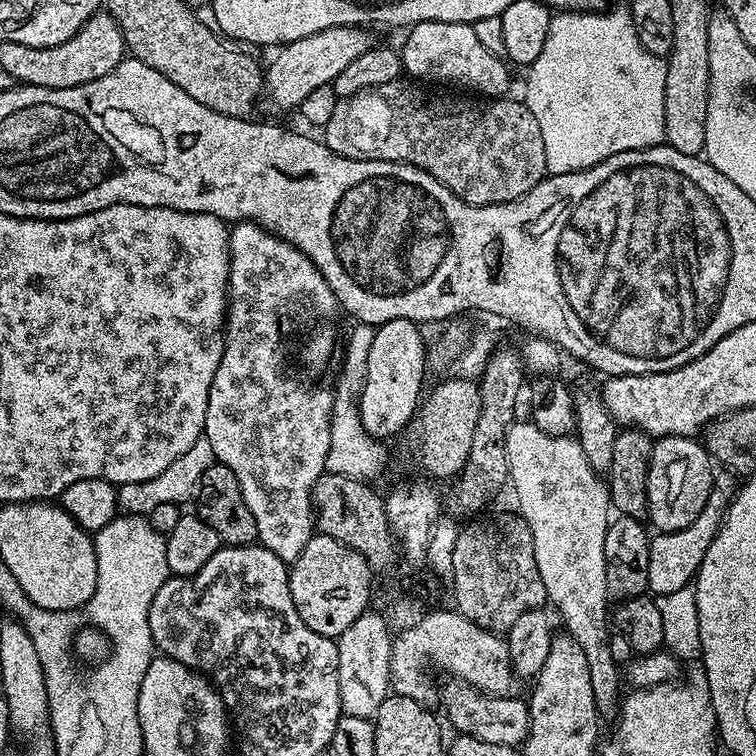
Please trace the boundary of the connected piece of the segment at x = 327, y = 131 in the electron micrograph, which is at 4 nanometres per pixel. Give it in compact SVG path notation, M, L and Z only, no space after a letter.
M401 78L394 82L386 82L386 86L374 86L365 92L337 99L334 114L331 116L330 122L326 122L326 126L322 129L324 144L332 152L337 152L340 156L351 160L385 160L399 164L413 164L415 168L420 168L426 174L438 178L438 182L442 182L442 186L446 186L455 196L471 204L505 204L511 200L517 200L527 194L539 180L544 179L548 167L546 166L546 146L542 146L542 130L538 127L534 114L530 114L523 99L472 98L476 100L463 100L460 96L439 96L438 93L427 92L424 88L427 87L421 86L411 79Z

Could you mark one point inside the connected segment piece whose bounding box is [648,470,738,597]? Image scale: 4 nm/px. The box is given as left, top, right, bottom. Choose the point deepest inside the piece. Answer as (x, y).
(675, 557)

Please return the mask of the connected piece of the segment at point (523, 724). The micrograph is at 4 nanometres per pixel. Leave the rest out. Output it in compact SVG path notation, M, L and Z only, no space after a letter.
M455 678L448 682L444 688L444 712L459 735L473 736L498 746L514 748L523 745L528 736L528 706L523 699L515 700L516 696L512 694L487 695Z

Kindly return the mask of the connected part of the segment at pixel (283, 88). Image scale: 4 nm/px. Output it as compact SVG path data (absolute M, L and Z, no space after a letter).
M331 28L283 45L272 65L266 68L265 87L267 93L270 92L271 102L276 106L299 109L300 103L317 86L331 84L342 70L346 70L346 66L350 66L350 62L354 62L354 58L366 54L366 50L373 47L374 40L363 32L360 28Z

